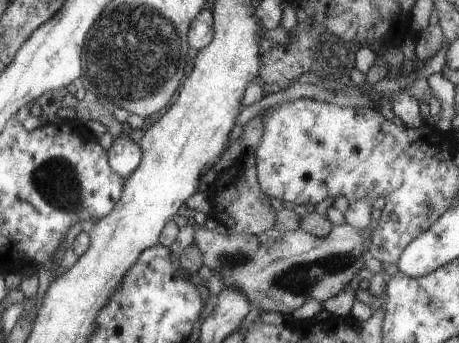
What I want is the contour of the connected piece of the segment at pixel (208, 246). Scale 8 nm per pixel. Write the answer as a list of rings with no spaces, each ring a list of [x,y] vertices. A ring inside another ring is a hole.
[[[345,222],[339,226],[332,225],[324,237],[316,237],[299,228],[287,232],[271,228],[256,235],[235,234],[231,230],[227,230],[227,234],[219,234],[215,230],[204,230],[197,225],[194,228],[193,243],[201,251],[202,264],[217,274],[219,279],[223,278],[223,287],[237,287],[249,299],[251,308],[259,306],[262,310],[275,310],[284,315],[290,314],[311,298],[321,302],[334,297],[341,289],[354,283],[359,269],[371,258],[368,250],[373,229],[368,227],[359,230]]]

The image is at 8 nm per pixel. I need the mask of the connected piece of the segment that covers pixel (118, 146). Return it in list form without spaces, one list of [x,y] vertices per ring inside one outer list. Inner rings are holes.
[[[124,131],[112,139],[111,146],[107,148],[107,154],[109,155],[111,170],[126,178],[140,164],[142,150],[127,136],[127,131]]]

